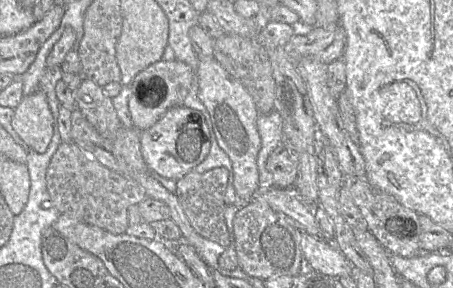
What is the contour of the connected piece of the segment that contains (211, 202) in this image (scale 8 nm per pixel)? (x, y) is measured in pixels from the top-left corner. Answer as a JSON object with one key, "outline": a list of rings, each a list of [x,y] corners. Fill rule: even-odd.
{"outline":[[[225,167],[213,168],[201,174],[192,169],[189,173],[177,180],[177,187],[174,193],[195,232],[205,239],[216,242],[223,247],[230,245],[230,238],[224,218],[226,208],[224,196],[227,182],[228,170]]]}

